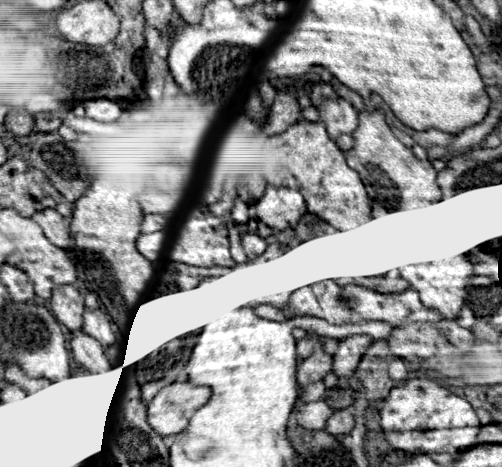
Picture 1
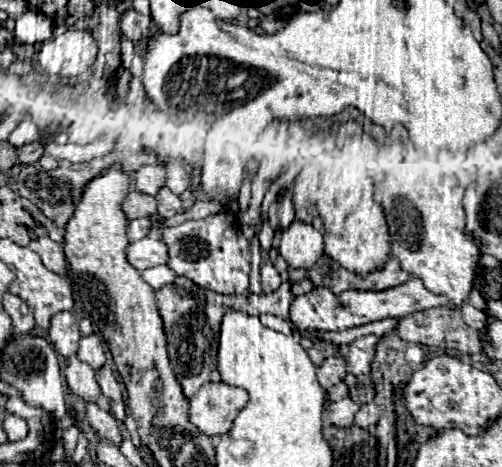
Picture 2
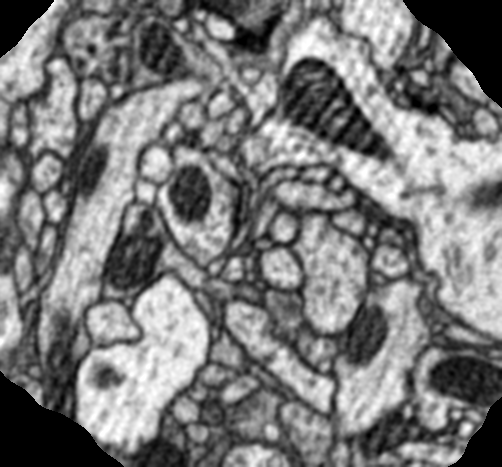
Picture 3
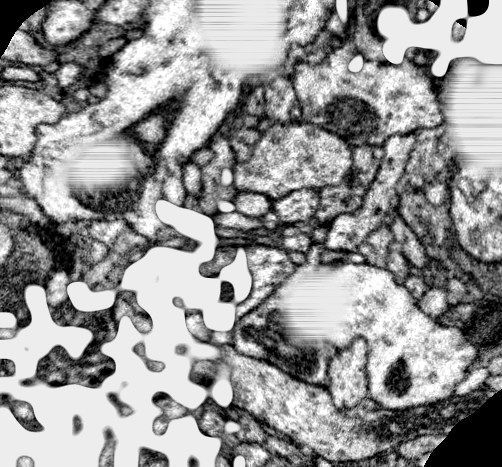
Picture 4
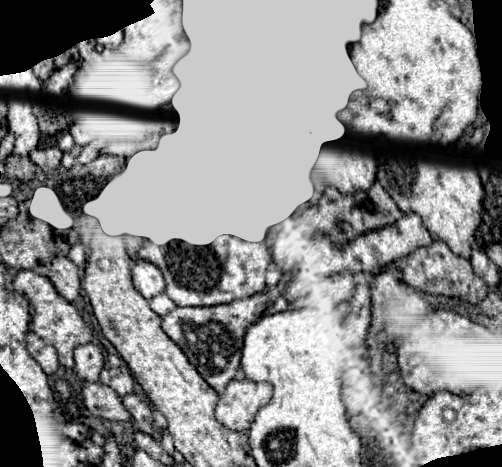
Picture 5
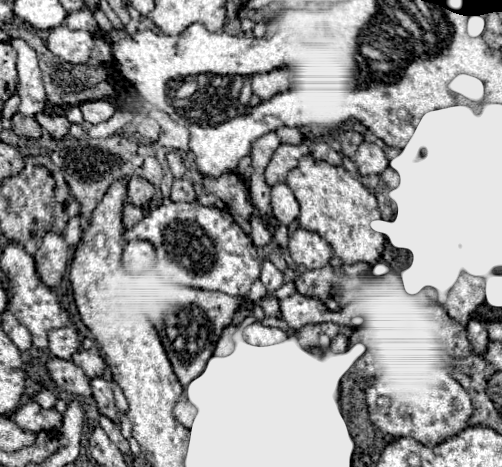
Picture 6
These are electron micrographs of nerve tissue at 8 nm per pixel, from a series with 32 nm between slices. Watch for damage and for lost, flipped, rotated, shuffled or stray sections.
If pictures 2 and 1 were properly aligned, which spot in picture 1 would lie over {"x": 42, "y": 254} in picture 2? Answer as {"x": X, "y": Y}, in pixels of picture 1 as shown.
{"x": 46, "y": 227}

